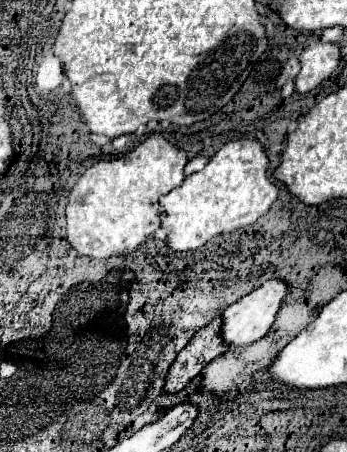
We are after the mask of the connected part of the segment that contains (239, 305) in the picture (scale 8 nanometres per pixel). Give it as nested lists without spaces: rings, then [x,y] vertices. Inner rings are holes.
[[[270,279],[264,285],[260,285],[258,289],[254,289],[250,295],[246,295],[246,297],[238,299],[234,305],[230,305],[222,313],[222,319],[224,319],[222,337],[224,337],[224,341],[230,343],[230,345],[242,347],[242,345],[250,345],[250,343],[262,339],[270,331],[270,327],[274,325],[276,313],[282,307],[282,301],[288,295],[288,291],[290,291],[290,285],[286,281]]]

